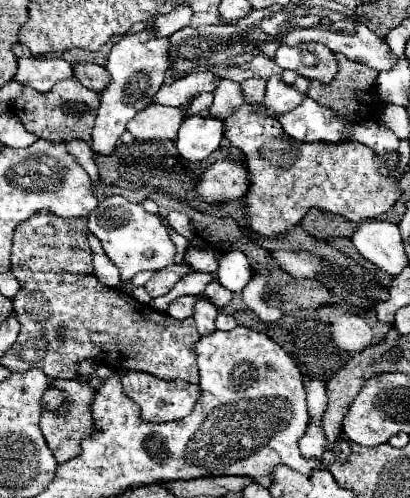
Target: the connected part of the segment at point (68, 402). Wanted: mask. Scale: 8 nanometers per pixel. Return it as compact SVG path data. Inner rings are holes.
M55 379L55 389L59 389L65 395L65 401L61 403L61 407L65 407L65 413L59 413L59 409L49 411L45 409L41 415L41 431L45 435L45 441L49 445L49 449L53 451L55 459L59 463L71 461L73 457L81 455L81 441L85 437L91 437L95 425L93 425L93 415L91 415L91 405L95 399L95 389L91 387L89 381L79 381L79 379Z

